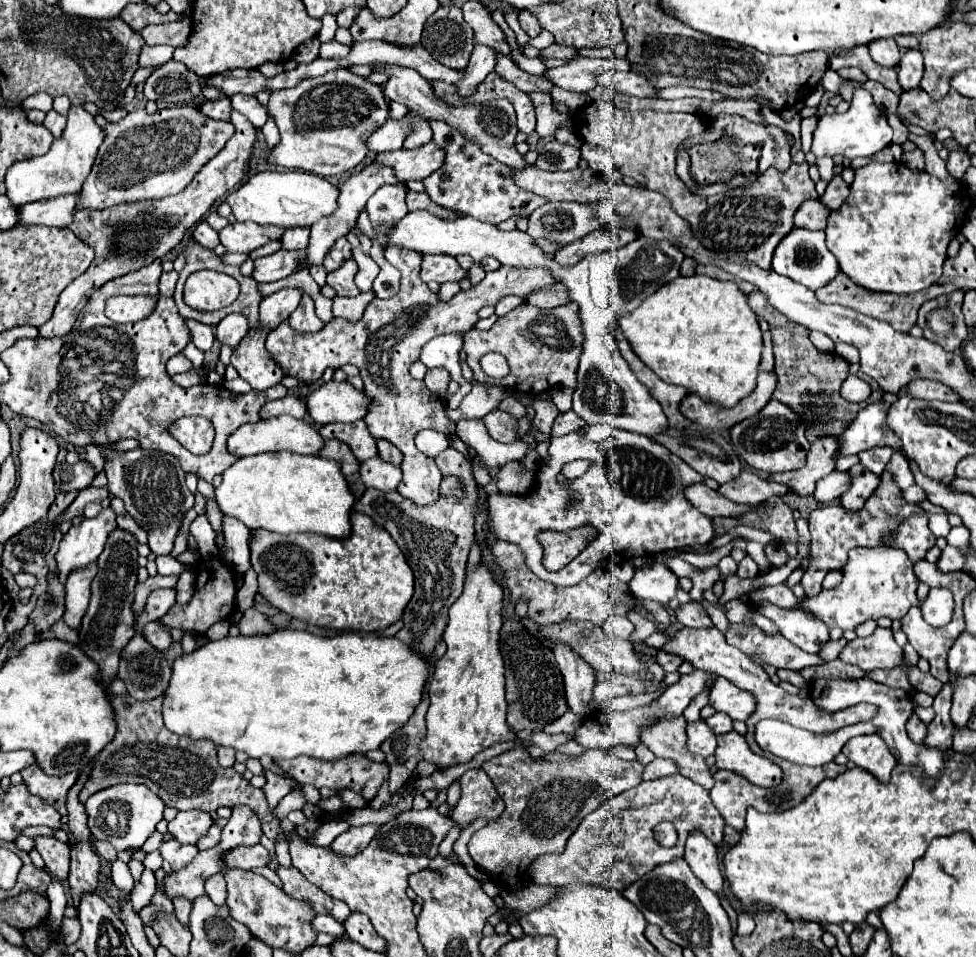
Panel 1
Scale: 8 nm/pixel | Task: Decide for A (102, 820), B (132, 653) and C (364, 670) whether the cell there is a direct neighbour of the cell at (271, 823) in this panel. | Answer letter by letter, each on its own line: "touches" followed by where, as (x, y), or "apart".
A: touches (132, 783)
B: touches (143, 700)
C: touches (181, 734)

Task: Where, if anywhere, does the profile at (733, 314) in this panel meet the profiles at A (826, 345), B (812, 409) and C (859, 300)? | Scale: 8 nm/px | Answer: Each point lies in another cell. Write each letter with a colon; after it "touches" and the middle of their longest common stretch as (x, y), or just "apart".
A: apart
B: touches (751, 308)
C: apart

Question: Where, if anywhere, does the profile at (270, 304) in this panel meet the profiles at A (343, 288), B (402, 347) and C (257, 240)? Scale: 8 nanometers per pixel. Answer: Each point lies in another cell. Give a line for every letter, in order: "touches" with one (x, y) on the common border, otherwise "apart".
A: apart
B: touches (279, 323)
C: apart

